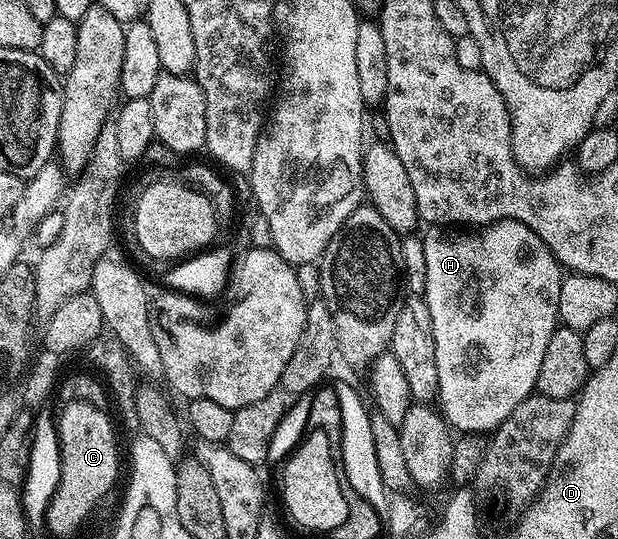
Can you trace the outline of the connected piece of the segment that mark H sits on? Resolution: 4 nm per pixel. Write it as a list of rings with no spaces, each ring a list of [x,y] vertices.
[[[498,221],[485,231],[430,231],[430,234],[422,237],[422,246],[424,247],[424,267],[426,268],[424,300],[428,307],[428,315],[432,315],[432,339],[436,347],[437,404],[451,430],[462,435],[489,434],[497,429],[500,423],[504,423],[504,419],[508,419],[508,415],[512,415],[512,411],[516,411],[516,407],[520,407],[520,403],[524,403],[526,397],[535,392],[540,375],[540,363],[544,360],[548,339],[552,339],[554,330],[560,325],[558,304],[560,303],[560,283],[564,270],[552,255],[552,251],[548,251],[548,247],[540,239],[540,235],[536,235],[536,231],[524,227],[519,221]]]

